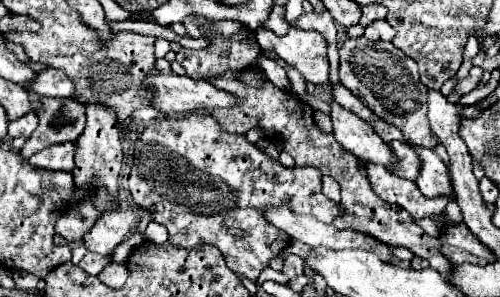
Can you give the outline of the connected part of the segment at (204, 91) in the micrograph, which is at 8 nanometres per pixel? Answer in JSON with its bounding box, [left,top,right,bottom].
[146,59,238,113]

